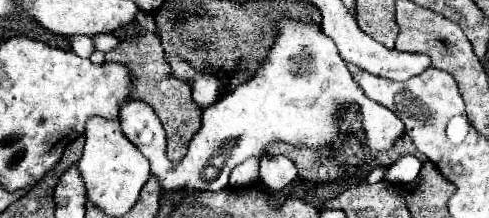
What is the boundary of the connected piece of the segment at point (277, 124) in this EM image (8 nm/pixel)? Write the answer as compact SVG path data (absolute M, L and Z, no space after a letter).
M287 18L287 20L277 22L277 28L279 28L279 36L275 38L275 44L271 46L259 72L251 80L237 86L233 92L219 98L215 104L211 104L203 112L203 126L193 136L191 146L189 146L189 154L181 162L170 162L167 158L164 146L166 145L165 130L149 104L145 104L141 100L131 100L121 108L121 116L119 116L121 130L139 148L139 152L151 162L151 174L159 180L161 192L175 194L185 188L187 190L223 190L223 188L227 188L229 174L237 164L241 164L243 160L247 160L251 156L257 156L257 158L263 156L263 148L275 140L283 140L293 146L307 146L313 150L323 148L323 146L331 144L337 136L339 108L343 104L351 104L351 102L359 104L359 108L361 108L361 124L365 130L365 144L371 150L387 150L395 144L397 138L401 138L401 134L405 132L403 122L395 116L395 112L377 104L375 100L369 100L361 92L361 88L353 80L349 68L345 66L343 58L339 56L337 46L333 44L333 40L329 36L323 34L323 30L319 26L303 24L303 22Z

